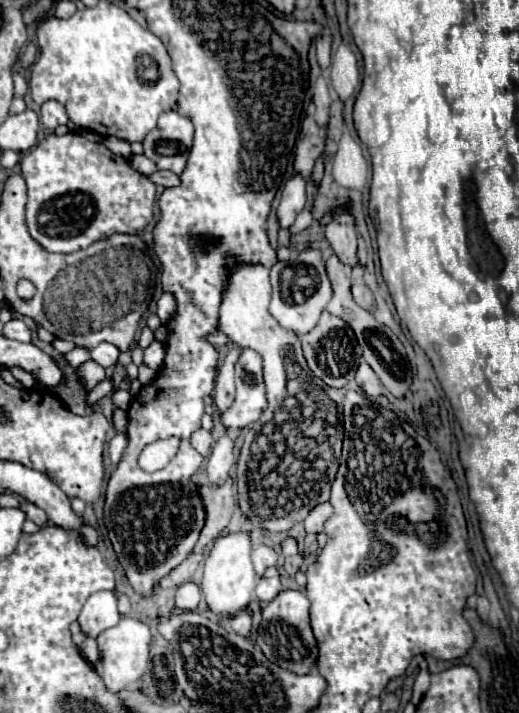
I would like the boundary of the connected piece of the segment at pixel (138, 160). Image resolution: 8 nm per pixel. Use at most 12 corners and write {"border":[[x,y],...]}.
{"border":[[133,155],[129,163],[147,177],[157,171],[145,155]]}

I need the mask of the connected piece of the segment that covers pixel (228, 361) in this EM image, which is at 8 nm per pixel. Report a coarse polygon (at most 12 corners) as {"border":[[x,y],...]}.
{"border":[[241,349],[227,353],[215,377],[213,403],[221,413],[233,405],[233,367]]}

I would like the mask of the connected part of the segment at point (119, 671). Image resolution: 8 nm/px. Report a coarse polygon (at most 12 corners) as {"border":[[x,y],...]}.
{"border":[[149,627],[97,637],[95,669],[119,693],[149,665]]}

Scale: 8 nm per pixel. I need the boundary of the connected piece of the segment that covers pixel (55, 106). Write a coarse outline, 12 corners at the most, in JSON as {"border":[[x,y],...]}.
{"border":[[59,101],[41,105],[41,123],[47,129],[67,125],[65,105]]}

